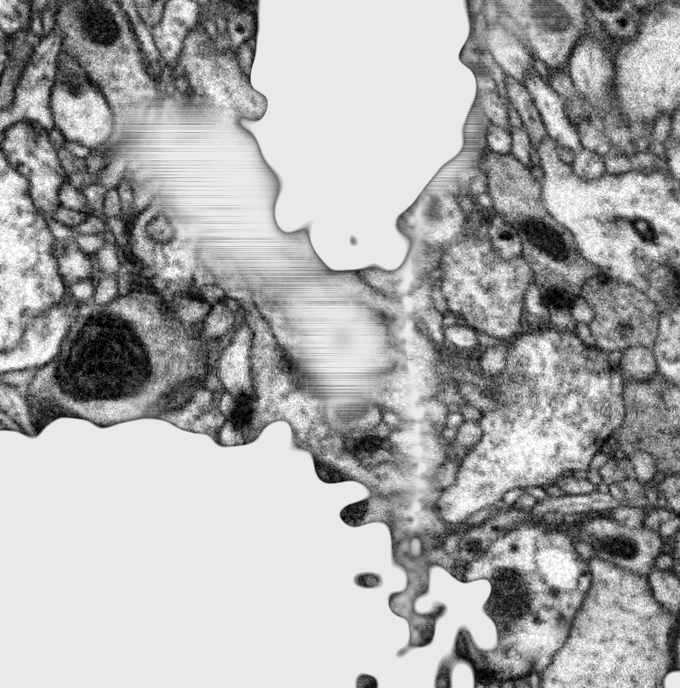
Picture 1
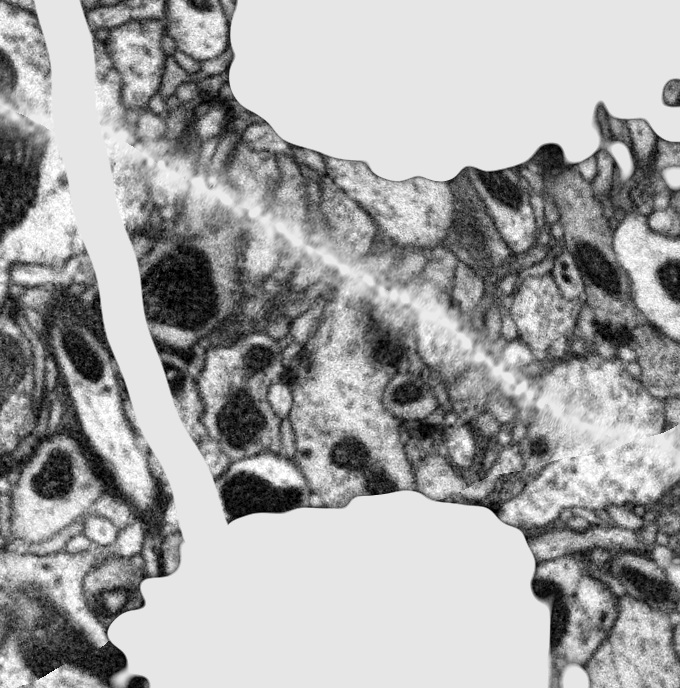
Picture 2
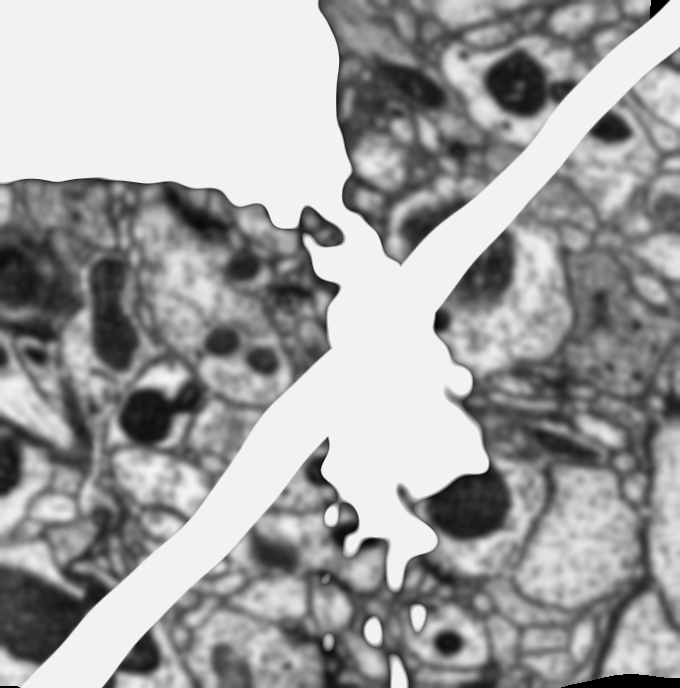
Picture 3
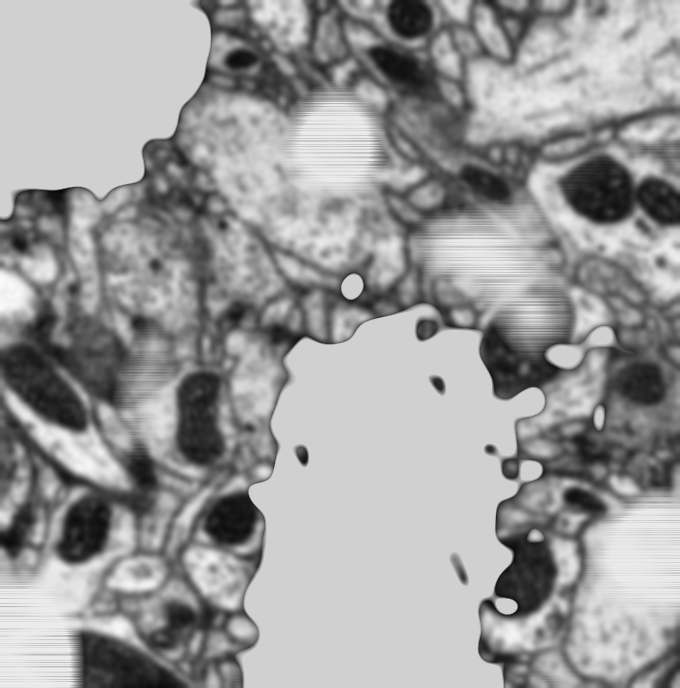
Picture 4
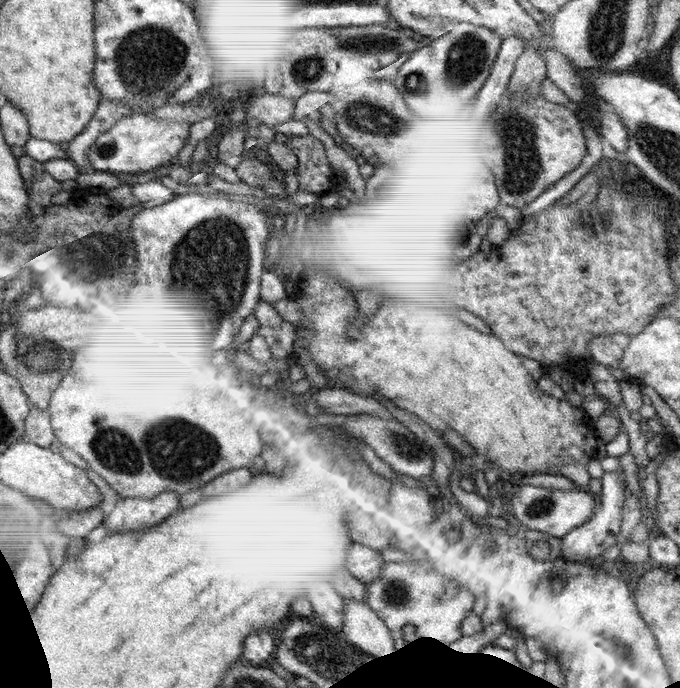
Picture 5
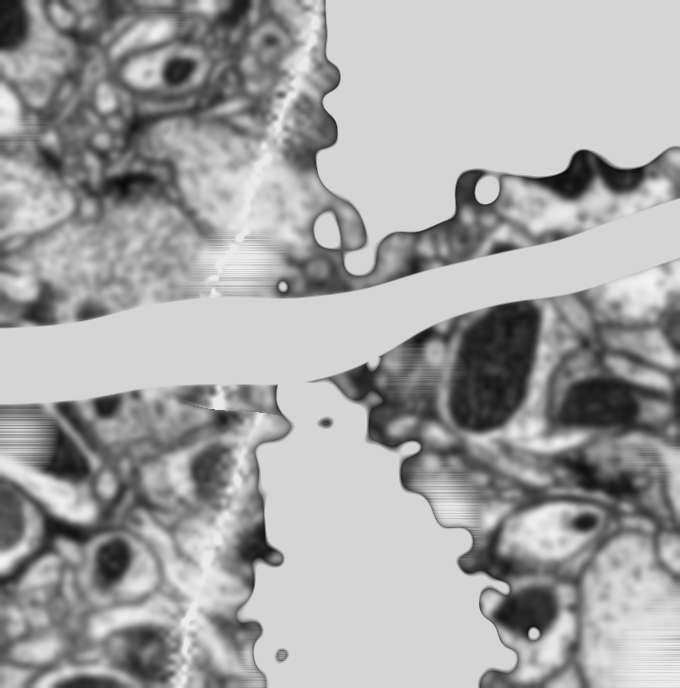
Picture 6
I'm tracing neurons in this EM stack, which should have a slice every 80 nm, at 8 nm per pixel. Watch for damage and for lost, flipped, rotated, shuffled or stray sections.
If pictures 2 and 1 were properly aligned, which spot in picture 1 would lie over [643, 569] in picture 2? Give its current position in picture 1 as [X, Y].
[596, 526]

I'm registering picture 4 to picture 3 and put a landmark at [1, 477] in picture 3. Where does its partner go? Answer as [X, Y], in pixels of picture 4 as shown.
[82, 545]

